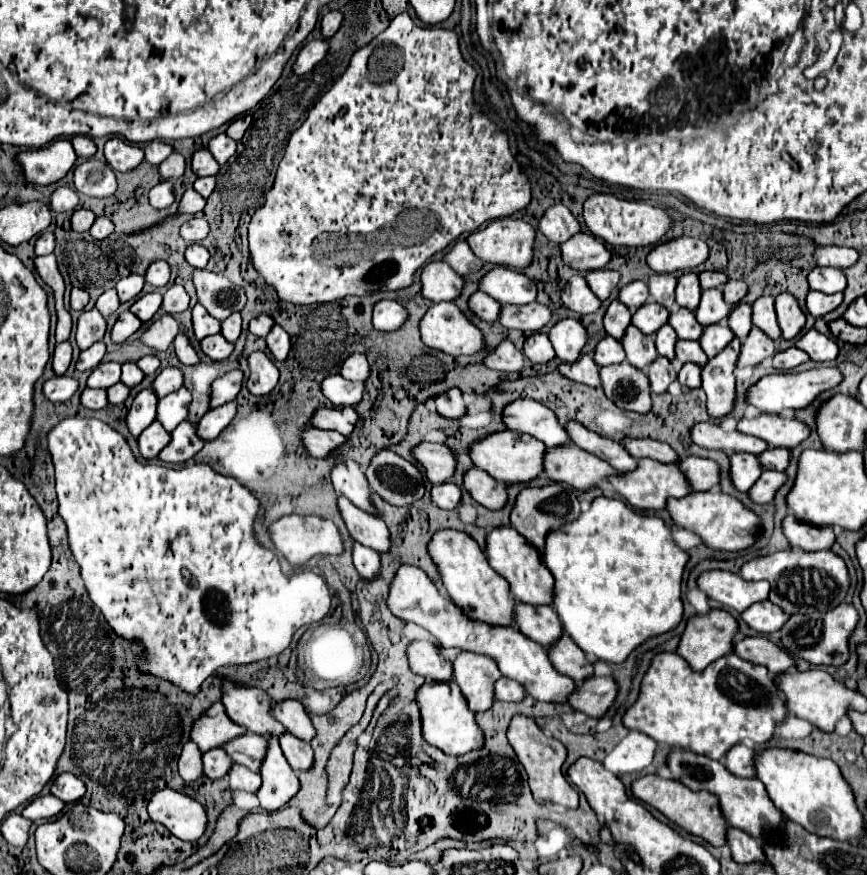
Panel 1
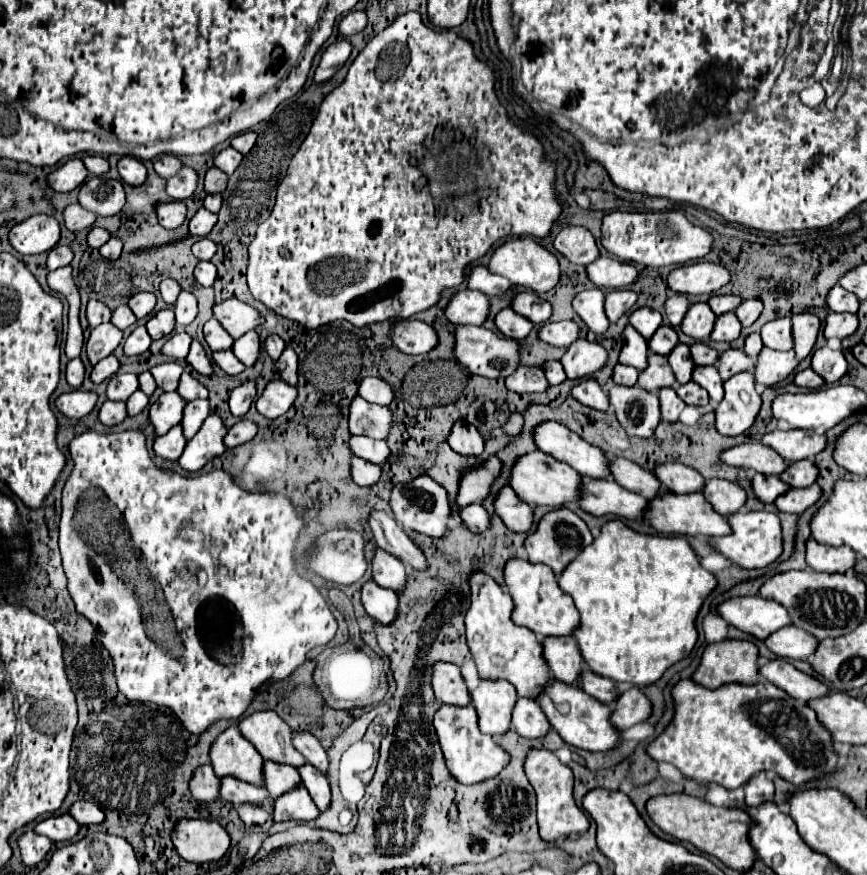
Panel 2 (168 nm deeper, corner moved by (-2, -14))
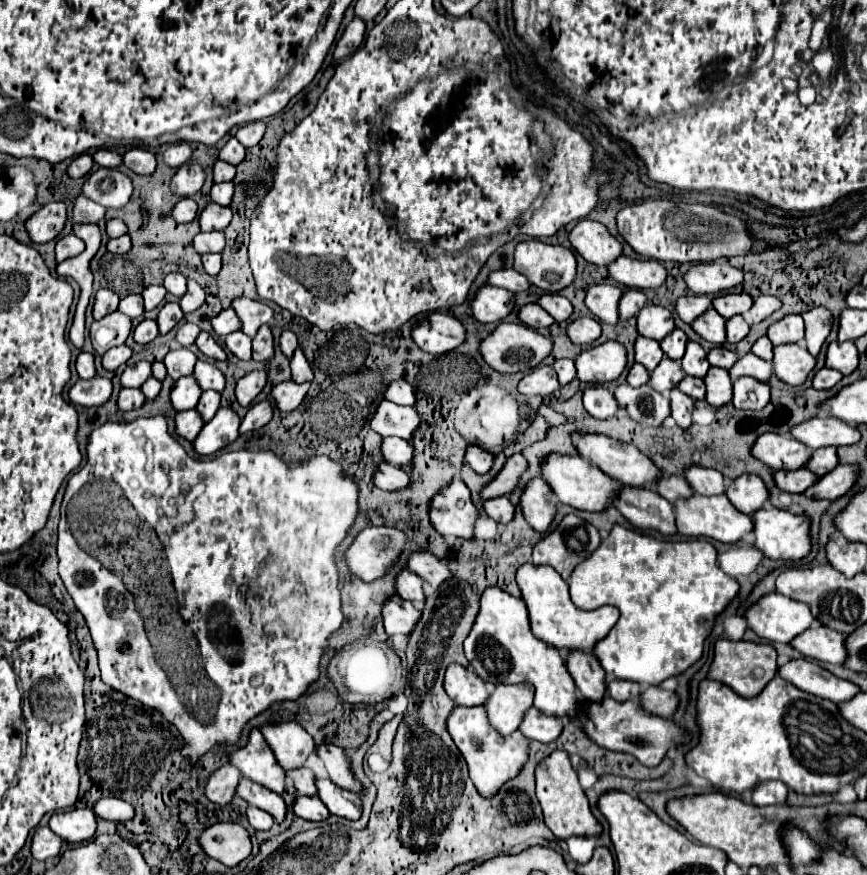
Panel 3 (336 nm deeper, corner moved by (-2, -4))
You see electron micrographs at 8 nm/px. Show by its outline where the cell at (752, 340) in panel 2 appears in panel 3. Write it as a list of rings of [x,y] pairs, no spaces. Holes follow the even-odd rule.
[[[767,336],[759,338],[755,342],[755,346],[753,346],[753,354],[763,358],[763,360],[767,360],[767,362],[771,362],[773,360],[773,344],[771,344],[771,340]]]

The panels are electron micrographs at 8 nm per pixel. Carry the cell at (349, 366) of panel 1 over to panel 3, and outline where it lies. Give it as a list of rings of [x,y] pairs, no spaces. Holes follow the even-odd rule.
[[[405,380],[391,382],[385,390],[385,398],[395,402],[395,404],[401,404],[401,406],[415,406],[415,402],[417,402],[415,388],[409,386]]]

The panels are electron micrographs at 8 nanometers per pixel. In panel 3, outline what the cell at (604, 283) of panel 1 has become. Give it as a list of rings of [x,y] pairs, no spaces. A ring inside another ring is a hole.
[[[627,290],[619,302],[619,316],[621,320],[629,320],[637,316],[641,308],[647,306],[647,296],[641,290]]]

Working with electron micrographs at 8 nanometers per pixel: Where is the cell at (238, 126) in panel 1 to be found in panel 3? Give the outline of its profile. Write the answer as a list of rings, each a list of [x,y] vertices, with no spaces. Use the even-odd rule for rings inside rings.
[[[251,122],[251,124],[243,126],[243,128],[239,128],[237,134],[235,134],[235,138],[237,138],[245,148],[251,148],[251,146],[259,144],[259,140],[263,138],[265,126],[267,126],[265,122]]]

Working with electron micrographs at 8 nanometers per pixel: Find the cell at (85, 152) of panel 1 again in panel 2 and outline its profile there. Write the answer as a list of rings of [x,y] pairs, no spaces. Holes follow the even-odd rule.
[[[85,156],[83,164],[91,176],[101,176],[109,170],[109,162],[103,156]]]

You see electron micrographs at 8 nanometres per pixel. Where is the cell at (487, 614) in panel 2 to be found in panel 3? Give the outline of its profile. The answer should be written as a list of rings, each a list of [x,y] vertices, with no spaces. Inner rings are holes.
[[[497,586],[483,592],[475,626],[465,638],[465,656],[475,674],[489,684],[533,684],[535,708],[539,708],[543,714],[567,720],[575,720],[579,716],[583,702],[577,694],[577,686],[565,666],[565,660],[559,650],[533,636],[527,608],[521,598],[515,598]]]

